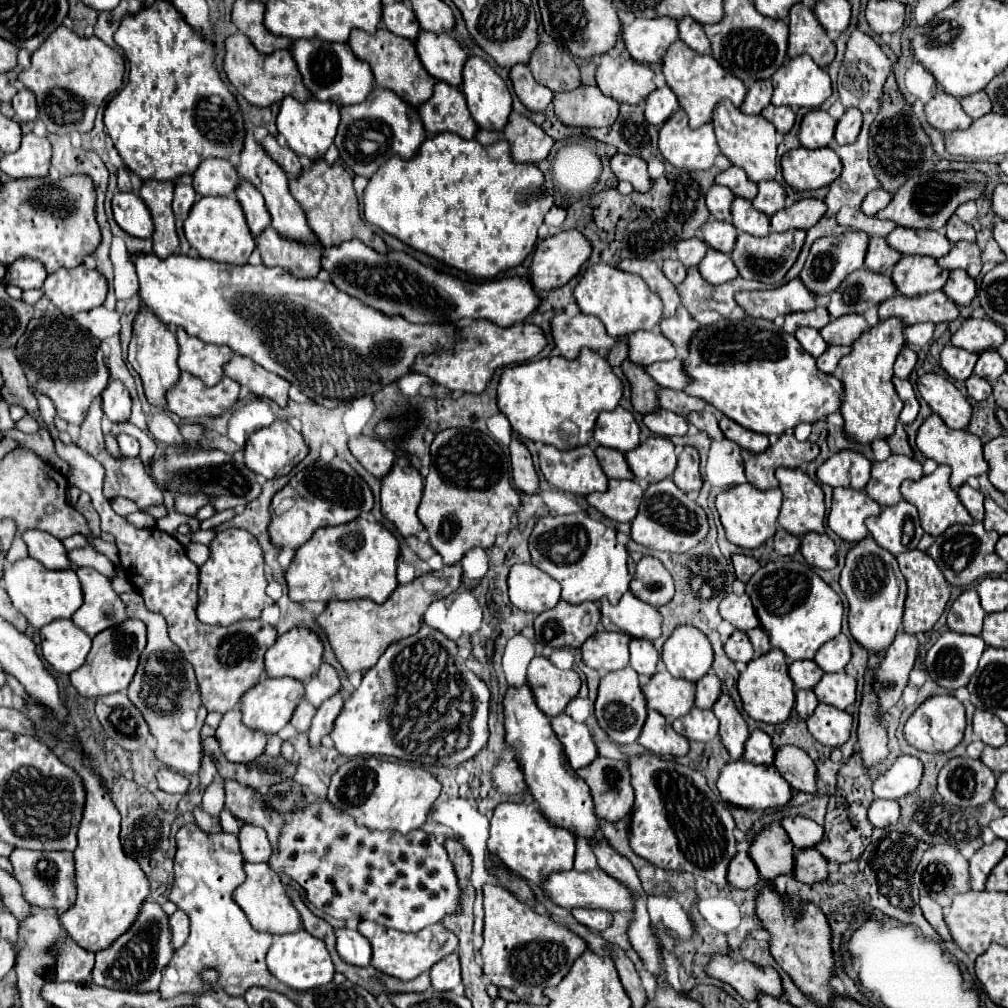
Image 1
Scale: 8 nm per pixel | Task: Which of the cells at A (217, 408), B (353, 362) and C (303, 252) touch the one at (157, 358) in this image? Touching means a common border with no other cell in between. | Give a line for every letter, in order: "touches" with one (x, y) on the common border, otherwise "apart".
A: touches (171, 387)
B: touches (157, 317)
C: apart

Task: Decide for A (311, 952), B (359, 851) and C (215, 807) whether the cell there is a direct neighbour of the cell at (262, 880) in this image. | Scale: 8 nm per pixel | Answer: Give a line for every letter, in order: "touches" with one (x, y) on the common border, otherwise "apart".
A: touches (288, 932)
B: touches (272, 868)
C: apart

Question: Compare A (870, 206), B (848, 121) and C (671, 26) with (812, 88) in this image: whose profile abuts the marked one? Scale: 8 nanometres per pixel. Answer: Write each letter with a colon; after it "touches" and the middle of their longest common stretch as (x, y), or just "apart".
A: apart
B: apart
C: apart

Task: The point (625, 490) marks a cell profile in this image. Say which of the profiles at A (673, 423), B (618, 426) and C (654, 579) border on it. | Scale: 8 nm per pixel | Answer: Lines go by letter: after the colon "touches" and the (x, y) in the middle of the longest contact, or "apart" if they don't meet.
A: apart
B: apart
C: apart

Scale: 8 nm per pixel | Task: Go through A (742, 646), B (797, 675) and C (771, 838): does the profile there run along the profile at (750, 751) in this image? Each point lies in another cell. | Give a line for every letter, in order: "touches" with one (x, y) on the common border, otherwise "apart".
A: apart
B: apart
C: apart

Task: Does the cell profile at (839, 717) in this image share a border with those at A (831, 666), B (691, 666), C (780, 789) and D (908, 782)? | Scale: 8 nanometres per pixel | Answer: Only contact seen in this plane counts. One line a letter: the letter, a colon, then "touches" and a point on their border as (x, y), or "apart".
A: apart
B: apart
C: apart
D: apart

